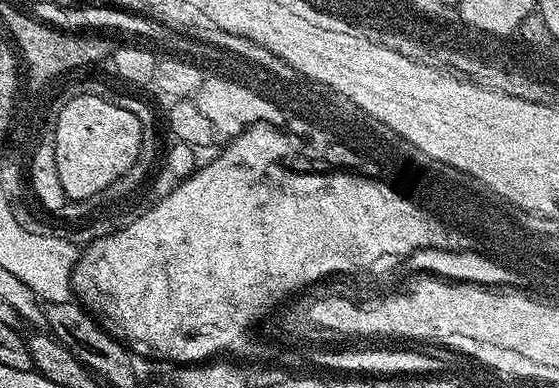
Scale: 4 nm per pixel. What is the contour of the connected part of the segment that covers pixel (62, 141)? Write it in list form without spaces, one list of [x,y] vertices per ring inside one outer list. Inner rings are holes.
[[[89,93],[83,95],[74,95],[71,99],[67,100],[64,108],[61,111],[61,116],[58,117],[57,123],[57,137],[56,137],[56,160],[58,161],[58,178],[62,181],[62,189],[66,189],[69,200],[95,200],[95,195],[100,195],[109,190],[112,183],[118,181],[131,166],[134,165],[136,158],[140,153],[140,145],[143,141],[143,131],[140,128],[140,121],[135,116],[134,112],[130,112],[128,109],[120,108],[118,105],[114,105],[111,99],[104,98],[100,93]]]

